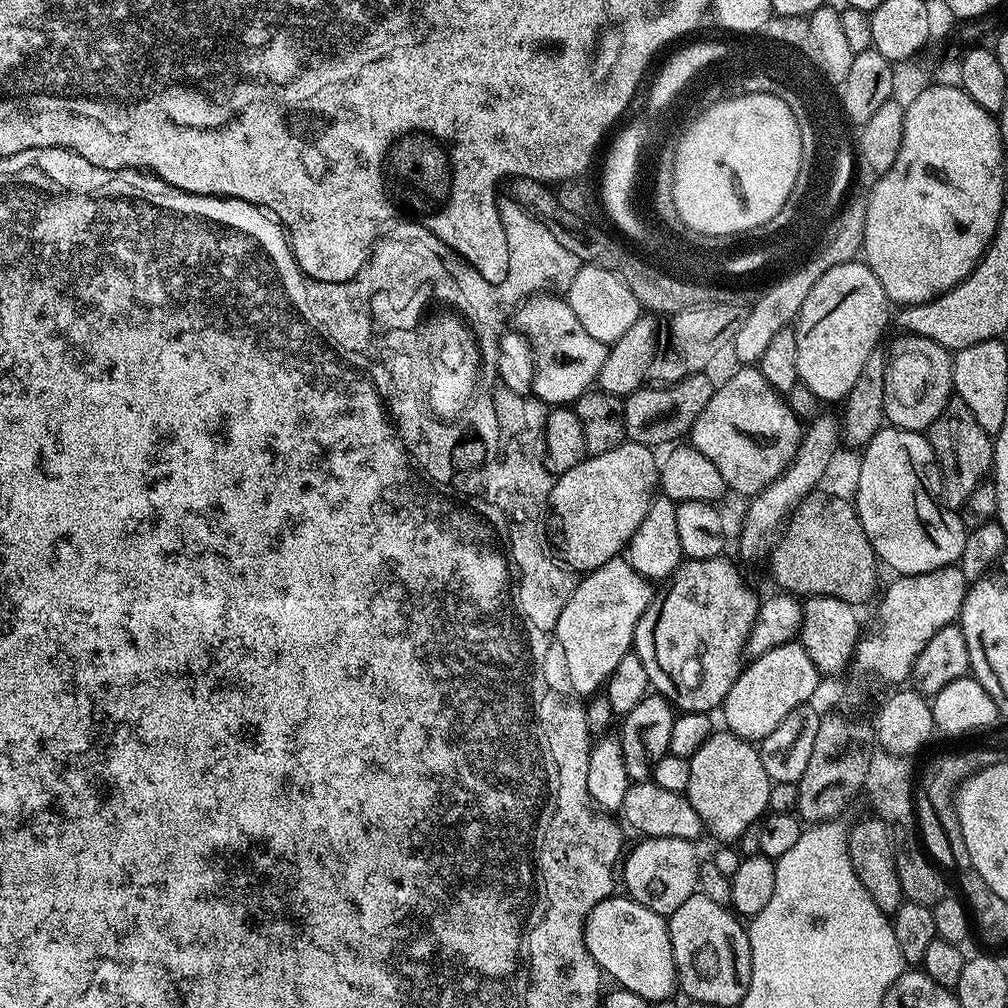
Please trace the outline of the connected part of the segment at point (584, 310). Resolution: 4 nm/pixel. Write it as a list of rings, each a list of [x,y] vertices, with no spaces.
[[[584,264],[578,274],[574,274],[574,282],[570,282],[566,299],[583,328],[591,336],[598,338],[598,342],[609,346],[622,338],[622,334],[626,334],[626,330],[630,330],[630,326],[634,326],[634,322],[642,314],[640,304],[626,282],[615,272],[597,264]]]

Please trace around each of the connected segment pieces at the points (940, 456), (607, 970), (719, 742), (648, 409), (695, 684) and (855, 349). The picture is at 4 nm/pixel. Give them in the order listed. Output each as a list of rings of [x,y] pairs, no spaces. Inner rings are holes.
[[[959,398],[946,402],[942,414],[926,429],[932,452],[936,456],[936,467],[940,482],[940,499],[947,508],[960,510],[968,503],[974,486],[980,484],[994,468],[994,440],[978,421],[970,414],[970,406]]]
[[[613,894],[607,896],[588,916],[584,924],[584,941],[594,958],[594,962],[600,967],[605,977],[613,976],[615,983],[626,990],[634,990],[634,994],[642,994],[649,1002],[658,1000],[671,1000],[678,988],[676,979],[676,963],[670,946],[670,934],[668,933],[668,921],[659,916],[654,910],[642,906],[637,900],[633,900],[627,894]]]
[[[713,731],[712,737],[690,757],[690,786],[686,795],[703,831],[720,840],[716,842],[739,841],[746,828],[769,811],[772,786],[762,767],[759,747],[730,731]]]
[[[688,374],[683,378],[685,380],[669,388],[641,386],[629,396],[623,397],[624,435],[629,441],[649,446],[668,446],[683,441],[691,433],[694,422],[698,422],[698,414],[702,414],[702,410],[706,410],[706,402],[710,402],[714,383],[708,374]]]
[[[723,555],[715,556],[709,560],[689,560],[685,559],[680,567],[672,573],[670,579],[667,581],[666,587],[668,589],[664,592],[664,597],[653,599],[652,605],[646,610],[646,614],[638,622],[636,633],[632,639],[633,645],[640,646],[640,644],[672,644],[672,649],[665,654],[664,660],[660,660],[657,664],[649,663],[647,665],[649,681],[654,682],[654,688],[661,696],[665,696],[672,701],[673,705],[680,712],[706,712],[709,714],[715,713],[723,705],[726,694],[730,694],[730,686],[734,686],[736,679],[740,677],[742,665],[746,660],[746,649],[748,646],[748,635],[754,626],[754,618],[760,609],[760,600],[756,592],[750,585],[744,581],[744,576],[731,564],[730,561],[724,560]]]
[[[849,262],[826,270],[826,274],[822,274],[822,278],[814,282],[814,290],[806,294],[800,315],[794,321],[798,342],[796,369],[800,375],[800,383],[814,390],[814,394],[822,402],[843,401],[850,394],[854,382],[858,382],[858,374],[862,374],[862,365],[866,358],[870,358],[870,354],[877,351],[879,344],[876,343],[883,338],[884,331],[888,328],[888,308],[890,309],[890,301],[882,290],[882,282],[878,282],[867,264]]]

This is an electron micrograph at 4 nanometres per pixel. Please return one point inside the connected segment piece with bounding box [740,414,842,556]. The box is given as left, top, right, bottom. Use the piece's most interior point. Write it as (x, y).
(821, 439)

